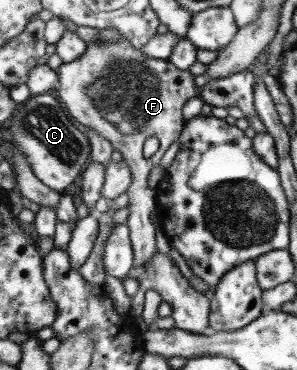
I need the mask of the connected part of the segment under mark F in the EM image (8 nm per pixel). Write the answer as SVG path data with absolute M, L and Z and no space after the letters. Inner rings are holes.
M100 29L98 37L88 42L85 54L73 62L63 62L57 72L60 88L55 94L63 100L72 118L83 129L97 130L99 135L111 141L114 149L131 167L133 179L128 190L129 213L126 223L134 248L134 267L145 268L159 251L157 227L153 221L158 197L156 190L149 188L147 179L153 168L161 162L163 154L182 136L187 121L184 106L200 93L195 85L195 76L189 70L177 68L170 60L147 56L143 48L135 47L117 29ZM153 137L159 140L159 149L150 158L145 158L143 146Z

